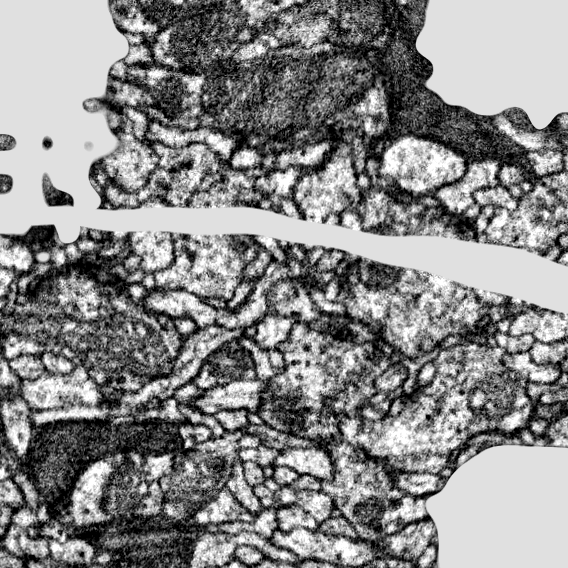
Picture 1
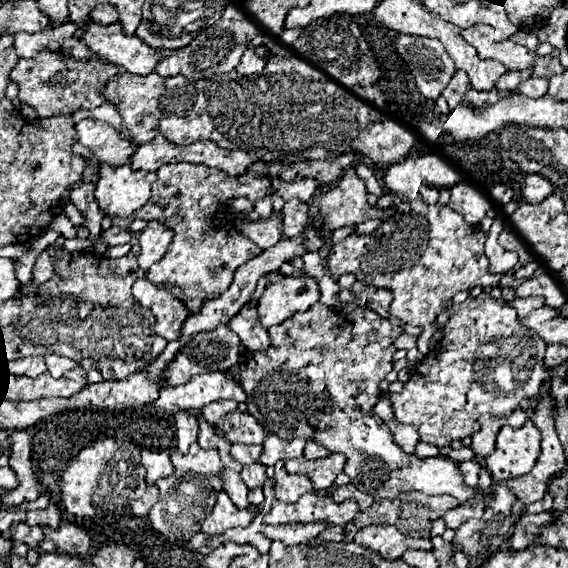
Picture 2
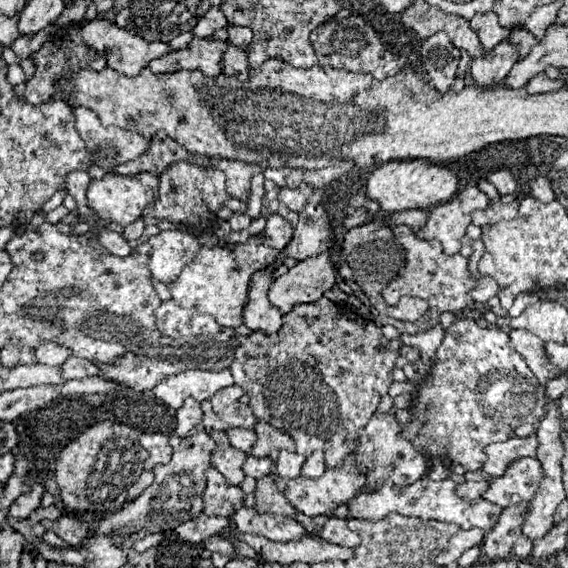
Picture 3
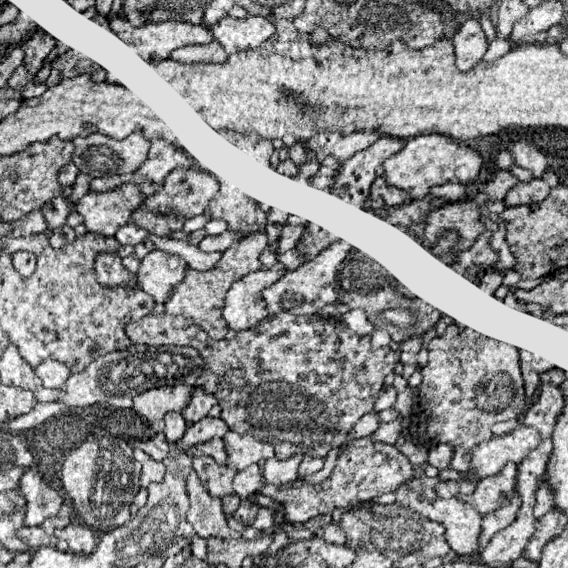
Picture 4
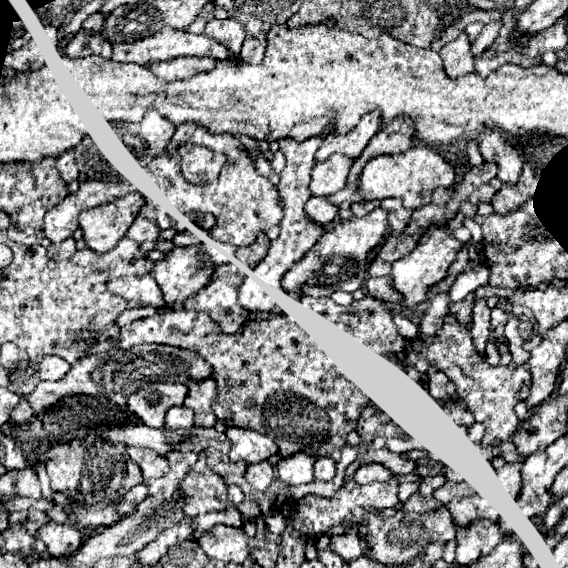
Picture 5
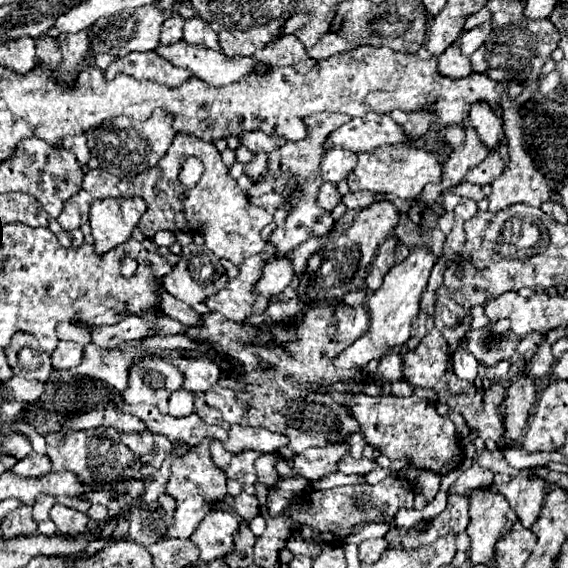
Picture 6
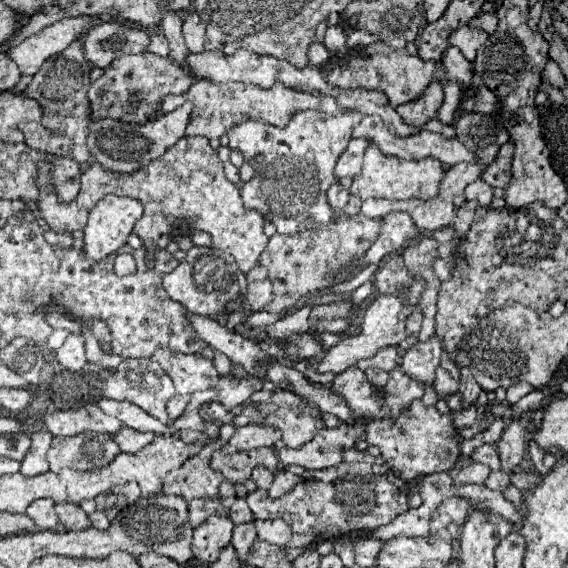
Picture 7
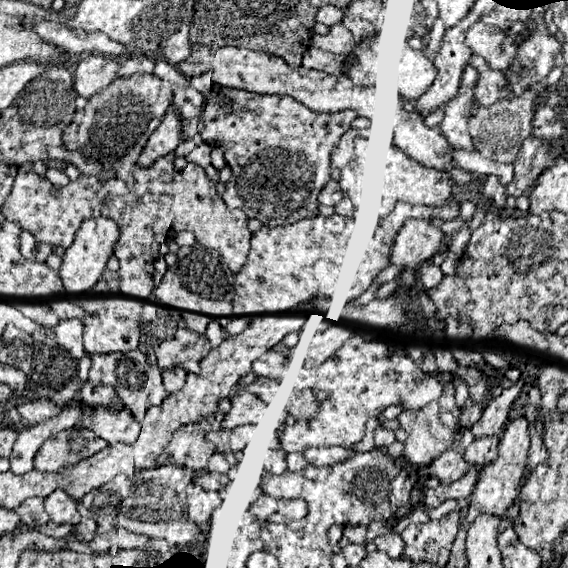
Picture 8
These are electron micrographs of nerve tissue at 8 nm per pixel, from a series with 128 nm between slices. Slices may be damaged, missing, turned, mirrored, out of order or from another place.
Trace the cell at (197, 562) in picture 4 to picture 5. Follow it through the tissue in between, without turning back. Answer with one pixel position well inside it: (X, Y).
(186, 558)

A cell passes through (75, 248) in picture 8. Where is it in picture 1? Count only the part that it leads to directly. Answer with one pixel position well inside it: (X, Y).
(128, 162)

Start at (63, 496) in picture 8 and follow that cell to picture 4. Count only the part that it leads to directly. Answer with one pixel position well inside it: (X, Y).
(80, 539)

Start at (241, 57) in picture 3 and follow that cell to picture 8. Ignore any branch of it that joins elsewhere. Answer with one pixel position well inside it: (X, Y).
(177, 49)

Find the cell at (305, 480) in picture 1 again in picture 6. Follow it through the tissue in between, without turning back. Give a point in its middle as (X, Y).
(348, 467)

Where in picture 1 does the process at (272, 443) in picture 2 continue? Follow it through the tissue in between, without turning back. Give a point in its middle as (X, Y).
(309, 461)

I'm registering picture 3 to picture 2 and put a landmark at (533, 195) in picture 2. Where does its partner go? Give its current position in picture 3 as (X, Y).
(537, 189)

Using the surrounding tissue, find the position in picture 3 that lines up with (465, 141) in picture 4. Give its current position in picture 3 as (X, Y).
(439, 161)

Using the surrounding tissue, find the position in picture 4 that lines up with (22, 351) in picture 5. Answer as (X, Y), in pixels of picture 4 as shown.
(23, 357)

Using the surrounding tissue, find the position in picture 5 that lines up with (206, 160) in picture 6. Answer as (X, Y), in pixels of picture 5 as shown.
(214, 152)

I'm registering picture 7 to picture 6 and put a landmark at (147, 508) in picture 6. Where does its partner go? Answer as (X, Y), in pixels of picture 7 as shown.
(150, 512)

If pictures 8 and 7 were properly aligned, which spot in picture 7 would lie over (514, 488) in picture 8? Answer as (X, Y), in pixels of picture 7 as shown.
(509, 508)

